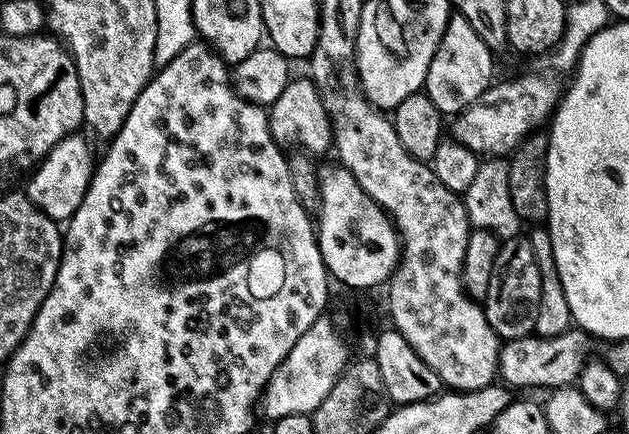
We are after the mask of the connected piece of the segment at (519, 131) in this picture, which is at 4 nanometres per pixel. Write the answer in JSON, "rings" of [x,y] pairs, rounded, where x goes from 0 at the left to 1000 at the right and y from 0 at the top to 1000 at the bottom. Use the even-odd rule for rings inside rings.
{"rings":[[[839,171],[830,182],[816,182],[811,191],[792,189],[779,198],[760,235],[725,267],[723,283],[728,283],[728,293],[717,302],[719,318],[754,343],[773,339],[777,346],[773,350],[784,362],[803,362],[816,350],[836,311],[859,295],[860,281],[865,274],[868,281],[878,267],[895,217],[895,200],[878,182],[878,171]]]}

